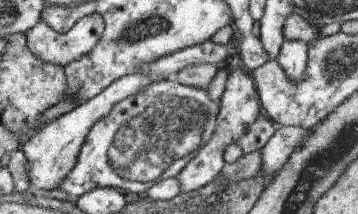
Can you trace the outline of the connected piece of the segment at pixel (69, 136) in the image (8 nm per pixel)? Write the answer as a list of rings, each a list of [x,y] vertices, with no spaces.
[[[137,73],[125,75],[121,79],[115,80],[105,91],[100,92],[93,99],[88,99],[87,102],[77,106],[75,110],[62,114],[59,118],[48,122],[41,130],[26,137],[21,143],[21,149],[25,153],[27,162],[29,162],[29,182],[31,182],[31,186],[47,191],[61,187],[63,180],[77,166],[83,143],[86,142],[87,135],[94,124],[99,119],[109,115],[115,104],[145,90],[155,80],[159,79],[151,78],[151,76],[141,76]]]

